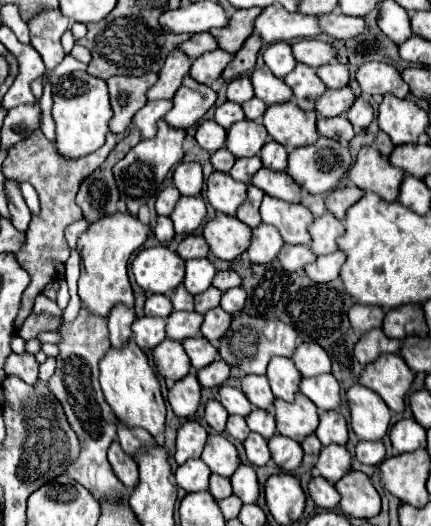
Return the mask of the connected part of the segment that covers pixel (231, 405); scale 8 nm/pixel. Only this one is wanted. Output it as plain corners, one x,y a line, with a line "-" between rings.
221,386
219,388
219,402
225,406
225,410
229,414
247,416
253,410
253,404
247,400
247,396
233,386

